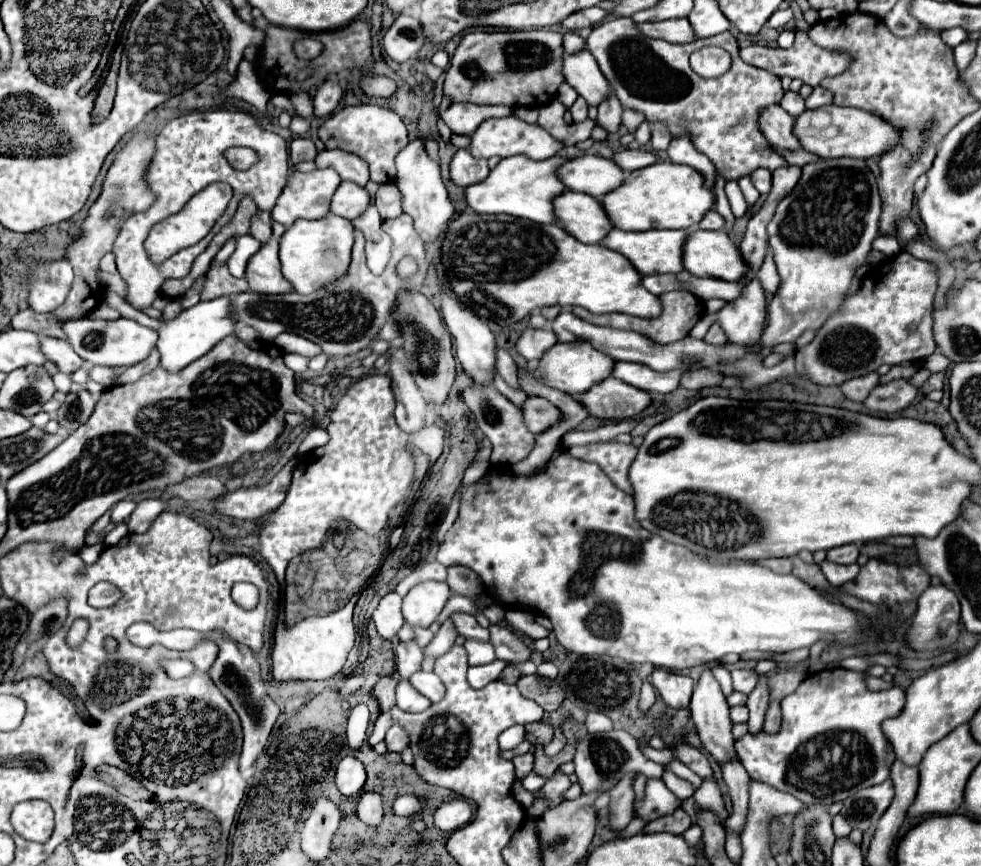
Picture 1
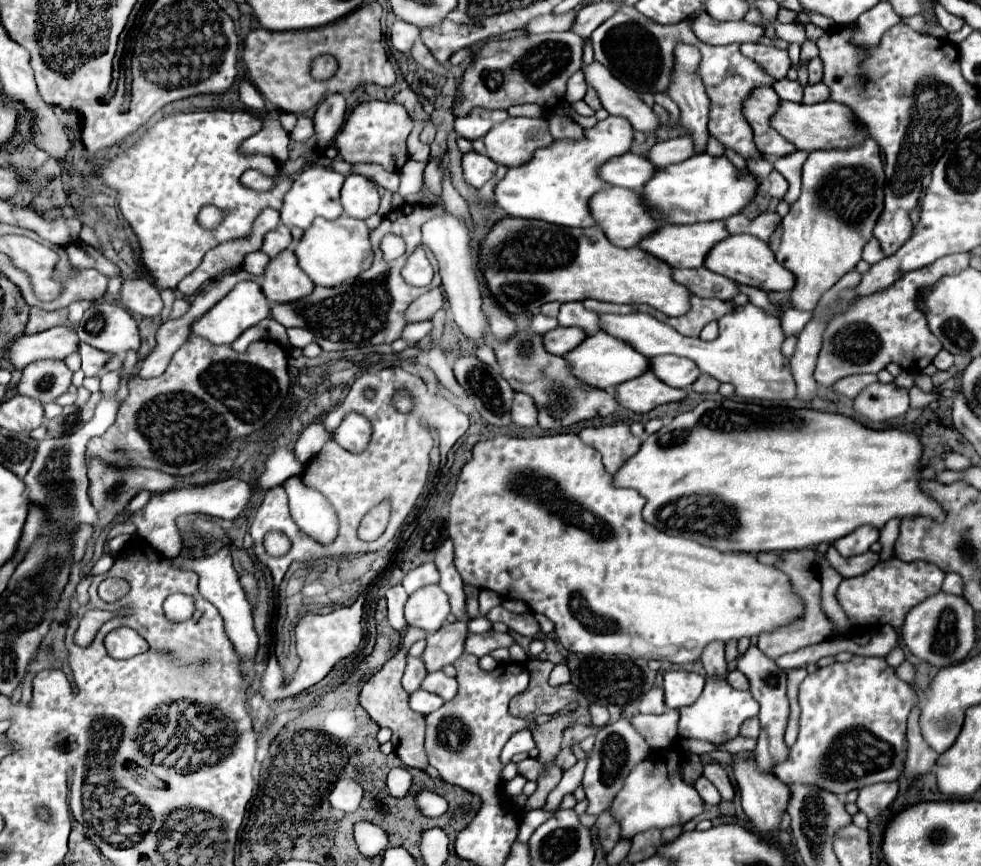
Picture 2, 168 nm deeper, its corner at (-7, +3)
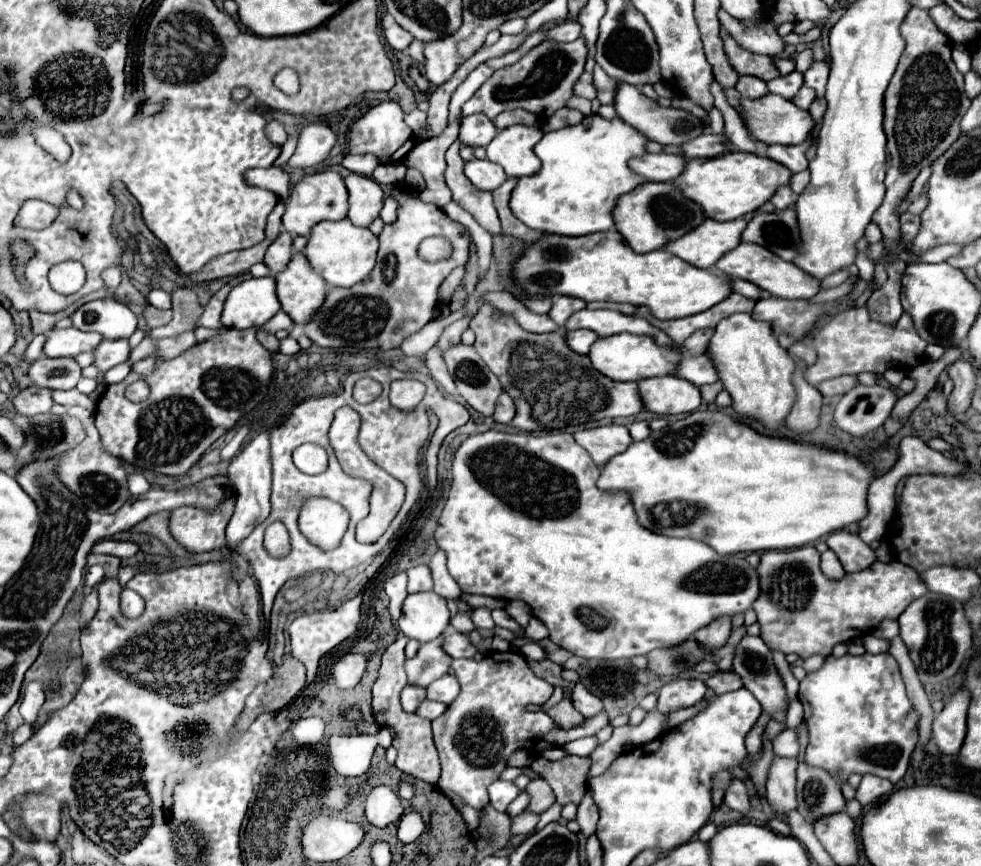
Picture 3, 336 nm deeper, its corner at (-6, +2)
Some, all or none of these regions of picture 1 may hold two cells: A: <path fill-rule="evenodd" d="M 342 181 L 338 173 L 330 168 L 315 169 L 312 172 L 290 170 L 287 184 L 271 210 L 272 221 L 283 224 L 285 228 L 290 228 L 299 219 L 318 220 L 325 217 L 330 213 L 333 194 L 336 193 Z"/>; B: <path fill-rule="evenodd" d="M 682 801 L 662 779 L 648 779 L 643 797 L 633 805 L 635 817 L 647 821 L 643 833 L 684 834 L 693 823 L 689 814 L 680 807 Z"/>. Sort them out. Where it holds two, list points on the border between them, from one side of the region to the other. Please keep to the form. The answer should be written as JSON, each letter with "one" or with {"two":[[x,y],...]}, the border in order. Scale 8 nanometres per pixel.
{"A":"one","B":{"two":[[681,807],[664,815],[647,823]]}}

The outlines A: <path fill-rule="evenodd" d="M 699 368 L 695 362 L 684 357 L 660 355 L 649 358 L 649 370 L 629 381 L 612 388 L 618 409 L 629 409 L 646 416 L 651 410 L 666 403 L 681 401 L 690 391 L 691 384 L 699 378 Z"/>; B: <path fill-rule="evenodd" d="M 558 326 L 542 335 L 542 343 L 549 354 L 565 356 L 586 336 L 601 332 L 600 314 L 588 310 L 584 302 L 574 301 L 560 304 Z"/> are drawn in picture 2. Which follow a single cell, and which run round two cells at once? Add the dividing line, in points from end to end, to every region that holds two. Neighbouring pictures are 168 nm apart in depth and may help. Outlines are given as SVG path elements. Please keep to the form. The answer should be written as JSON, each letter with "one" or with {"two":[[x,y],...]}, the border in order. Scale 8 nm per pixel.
{"A":{"two":[[649,371],[670,386],[687,391]]},"B":{"two":[[558,326],[578,326],[586,335]]}}

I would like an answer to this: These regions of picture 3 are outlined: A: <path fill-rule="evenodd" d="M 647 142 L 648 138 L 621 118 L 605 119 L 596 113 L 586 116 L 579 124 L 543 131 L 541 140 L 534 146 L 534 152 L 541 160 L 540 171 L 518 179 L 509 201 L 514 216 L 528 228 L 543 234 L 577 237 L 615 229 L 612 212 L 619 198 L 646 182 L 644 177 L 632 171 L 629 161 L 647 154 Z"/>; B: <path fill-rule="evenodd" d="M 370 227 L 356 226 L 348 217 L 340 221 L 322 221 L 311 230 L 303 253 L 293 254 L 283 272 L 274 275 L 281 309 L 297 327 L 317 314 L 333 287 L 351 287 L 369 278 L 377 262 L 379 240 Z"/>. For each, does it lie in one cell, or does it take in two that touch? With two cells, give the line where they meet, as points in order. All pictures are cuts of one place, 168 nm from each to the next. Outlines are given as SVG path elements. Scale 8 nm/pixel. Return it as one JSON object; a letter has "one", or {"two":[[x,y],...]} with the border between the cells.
{"A":"one","B":{"two":[[304,253],[311,267],[331,287]]}}

